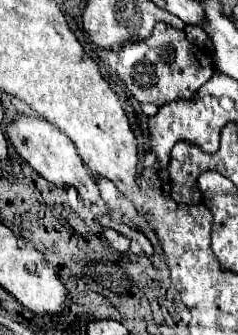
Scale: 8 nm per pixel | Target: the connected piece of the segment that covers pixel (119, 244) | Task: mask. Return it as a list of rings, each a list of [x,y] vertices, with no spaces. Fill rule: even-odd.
[[[105,228],[103,230],[103,236],[107,238],[107,242],[115,248],[115,250],[119,250],[119,252],[129,252],[129,238],[127,236],[123,236],[123,234],[119,234],[117,230],[113,230],[113,228]]]

